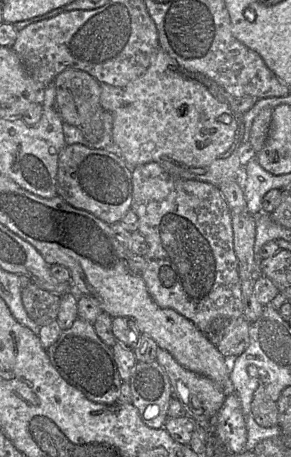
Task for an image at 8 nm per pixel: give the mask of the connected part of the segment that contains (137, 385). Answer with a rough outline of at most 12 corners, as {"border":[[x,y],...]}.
{"border":[[137,361],[131,404],[163,428],[173,388],[157,361]]}

